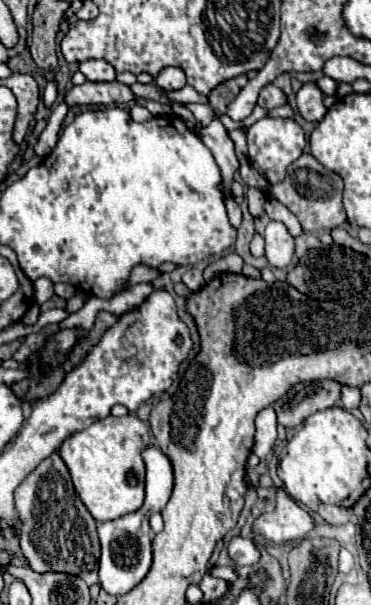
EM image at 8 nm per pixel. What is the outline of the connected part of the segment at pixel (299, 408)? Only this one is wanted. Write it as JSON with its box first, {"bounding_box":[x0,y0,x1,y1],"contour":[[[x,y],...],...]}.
{"bounding_box":[278,380,342,426],"contour":[[[332,380],[300,382],[292,386],[278,402],[278,424],[300,426],[308,414],[330,408],[338,402],[342,386]]]}

